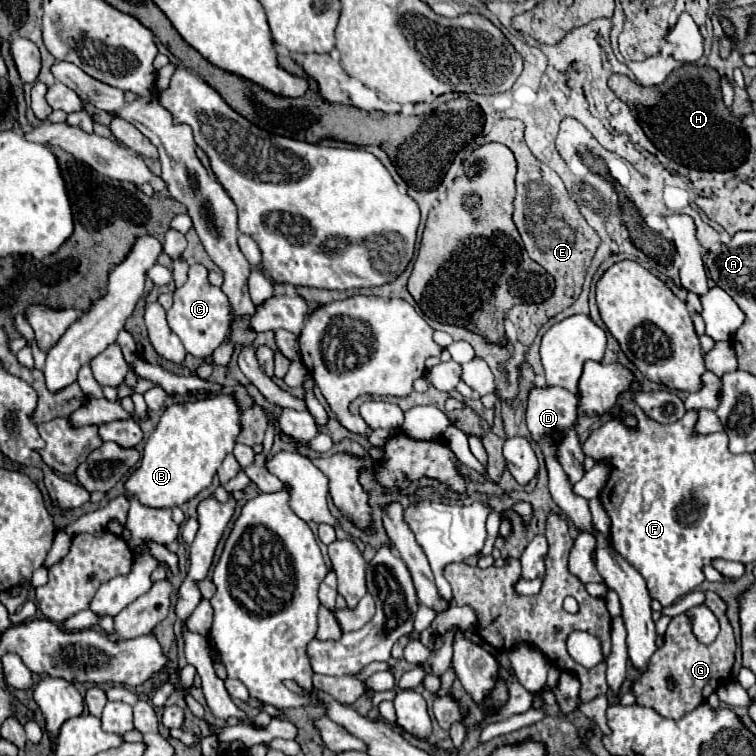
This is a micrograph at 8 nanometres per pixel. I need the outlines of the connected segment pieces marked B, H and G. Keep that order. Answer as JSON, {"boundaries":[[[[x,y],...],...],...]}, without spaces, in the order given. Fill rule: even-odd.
{"boundaries":[[[[226,394],[168,406],[156,430],[144,444],[142,464],[124,482],[126,492],[150,508],[182,506],[200,490],[210,486],[224,456],[234,448],[234,438],[240,432],[238,420],[240,410],[234,396]]],[[[696,64],[680,66],[680,92],[678,72],[672,72],[666,82],[652,88],[640,86],[622,74],[610,76],[608,86],[630,106],[654,146],[674,162],[696,170],[726,172],[738,168],[746,160],[748,138],[744,126],[736,124],[736,118],[722,100],[720,74],[716,70]]],[[[706,592],[704,606],[708,606],[720,620],[722,630],[720,630],[716,642],[712,642],[710,646],[700,644],[692,632],[690,618],[686,614],[674,616],[666,628],[664,646],[658,648],[658,652],[652,656],[648,672],[644,672],[640,676],[640,680],[636,684],[632,684],[632,692],[636,694],[640,706],[650,706],[666,718],[680,720],[684,714],[692,712],[696,706],[706,702],[708,696],[712,692],[716,692],[716,688],[722,682],[728,682],[728,678],[732,674],[732,664],[734,664],[736,640],[734,640],[730,622],[726,618],[726,604],[718,594]],[[668,680],[672,680],[672,684],[674,684],[672,688],[668,688]]]]}

